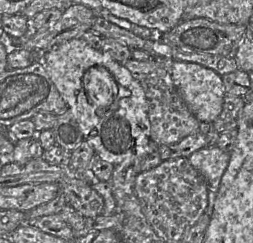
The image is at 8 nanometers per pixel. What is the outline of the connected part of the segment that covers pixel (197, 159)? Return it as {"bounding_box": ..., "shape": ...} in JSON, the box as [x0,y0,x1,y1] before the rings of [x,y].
{"bounding_box":[187,147,230,192],"shape":[[[204,147],[187,157],[192,167],[208,184],[208,190],[217,192],[222,176],[229,164],[230,152],[218,147]]]}

